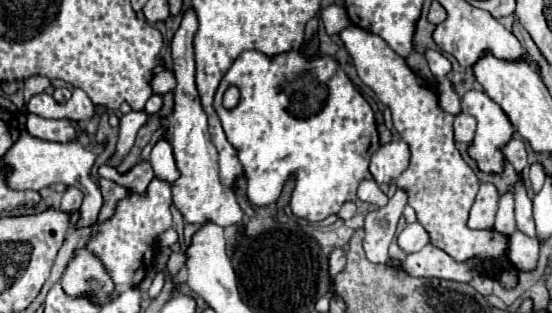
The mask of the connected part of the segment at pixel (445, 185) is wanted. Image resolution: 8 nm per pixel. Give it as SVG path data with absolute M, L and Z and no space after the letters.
M355 25L343 29L339 35L353 59L359 79L371 87L379 101L391 109L393 125L401 139L409 145L411 163L399 175L397 187L407 191L409 205L415 209L417 221L429 231L431 243L447 251L457 261L465 261L469 257L481 257L489 261L493 259L499 281L505 287L513 287L517 275L507 261L507 237L495 231L471 231L465 225L479 189L479 179L455 149L453 115L439 109L437 95L423 85L423 81L407 67L405 59L397 55L379 35Z

